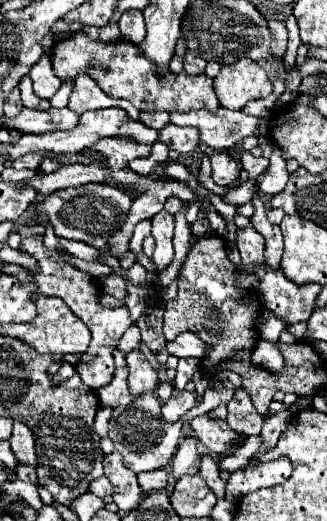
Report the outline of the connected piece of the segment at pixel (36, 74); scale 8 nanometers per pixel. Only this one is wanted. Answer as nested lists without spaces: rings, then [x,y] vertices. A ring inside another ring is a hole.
[[[44,53],[44,57],[40,57],[40,61],[32,67],[30,71],[30,79],[34,83],[34,93],[38,97],[44,99],[52,99],[52,95],[60,89],[60,77],[54,73],[52,61],[48,59],[48,55]]]

